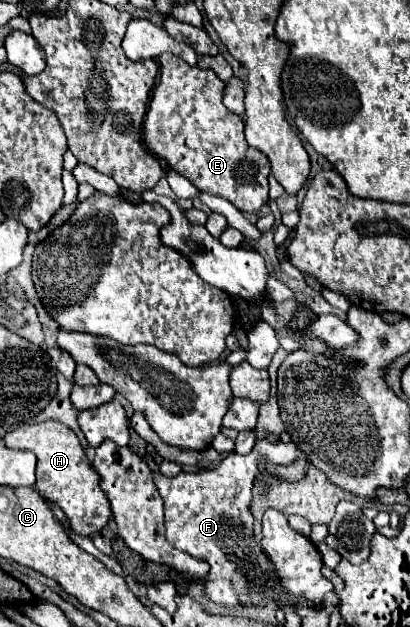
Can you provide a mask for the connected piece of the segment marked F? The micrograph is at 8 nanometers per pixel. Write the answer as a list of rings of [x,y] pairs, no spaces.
[[[260,440],[250,454],[228,454],[216,468],[206,472],[180,472],[172,478],[160,472],[152,474],[152,480],[164,500],[166,540],[170,540],[174,548],[210,566],[210,572],[196,582],[204,586],[204,592],[212,602],[234,610],[240,606],[238,602],[256,600],[264,592],[272,598],[290,598],[272,560],[254,538],[254,516],[250,512],[250,504],[252,482],[258,474],[258,458],[266,458],[266,462],[272,464],[292,464],[300,456],[302,450],[294,442]]]

